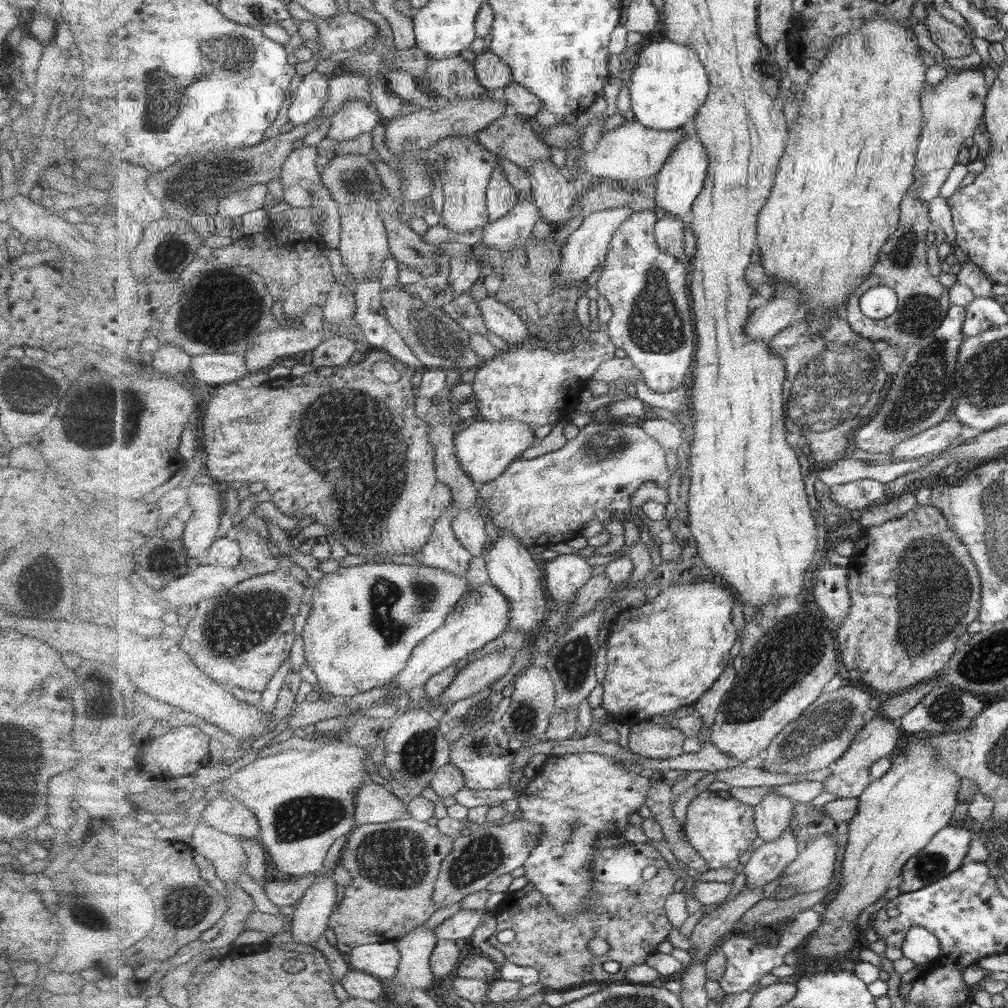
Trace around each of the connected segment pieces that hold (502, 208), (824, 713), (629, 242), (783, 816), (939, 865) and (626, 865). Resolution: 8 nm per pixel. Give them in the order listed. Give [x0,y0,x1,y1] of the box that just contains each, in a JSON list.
[[487,166,520,222],[762,682,874,774],[595,209,698,392],[755,791,795,842],[899,823,974,893],[487,841,679,990]]

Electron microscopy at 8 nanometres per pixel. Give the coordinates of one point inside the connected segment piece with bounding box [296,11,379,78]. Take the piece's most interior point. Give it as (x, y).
(347, 31)

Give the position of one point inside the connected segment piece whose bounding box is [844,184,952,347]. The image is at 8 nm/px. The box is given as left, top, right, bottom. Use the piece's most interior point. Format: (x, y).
(924, 303)

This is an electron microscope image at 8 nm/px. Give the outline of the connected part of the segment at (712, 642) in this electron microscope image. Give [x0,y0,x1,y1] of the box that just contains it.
[600,577,741,726]

